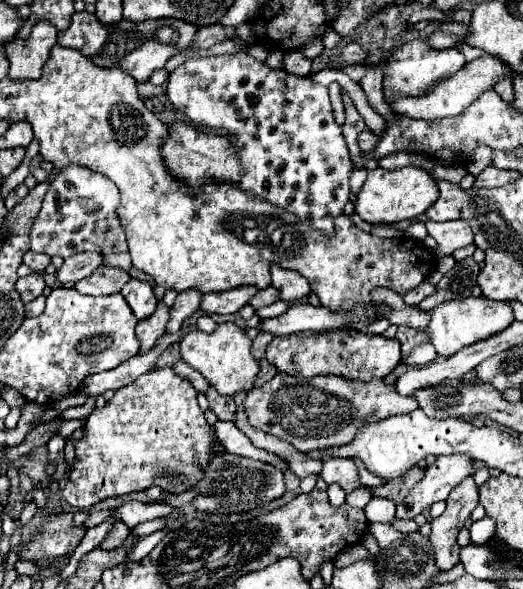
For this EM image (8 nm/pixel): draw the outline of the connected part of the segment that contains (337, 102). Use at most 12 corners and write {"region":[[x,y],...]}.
{"region":[[333,82],[328,91],[337,124],[342,127],[345,111],[340,85]]}

